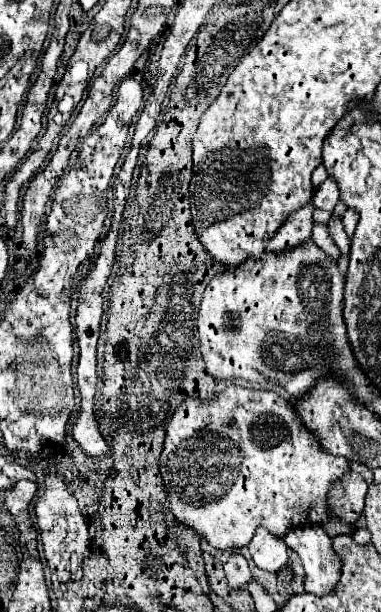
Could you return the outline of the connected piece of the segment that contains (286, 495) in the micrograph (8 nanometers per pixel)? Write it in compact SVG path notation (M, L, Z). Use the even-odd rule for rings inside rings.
M227 386L213 400L199 402L199 400L189 398L189 400L183 402L183 406L177 406L175 414L167 422L167 436L165 436L165 446L163 446L159 464L161 464L163 484L165 484L165 490L167 490L167 496L169 496L169 510L173 512L173 516L177 520L193 526L201 536L205 536L211 542L211 546L221 548L221 550L225 550L225 548L237 550L237 548L243 548L245 544L249 544L249 540L251 540L251 536L253 536L253 532L259 524L265 526L271 534L279 537L284 537L288 529L293 530L293 528L299 528L299 526L307 526L307 524L321 524L323 526L323 524L327 524L329 512L331 512L331 506L327 502L329 500L329 488L331 488L331 484L337 482L337 478L341 478L351 470L349 462L343 456L329 454L321 446L319 438L305 424L301 424L301 418L297 416L295 408L289 404L287 398L283 398L283 396L279 396L271 390L249 390L249 388L243 388L243 386ZM237 452L243 452L243 458L237 458Z

